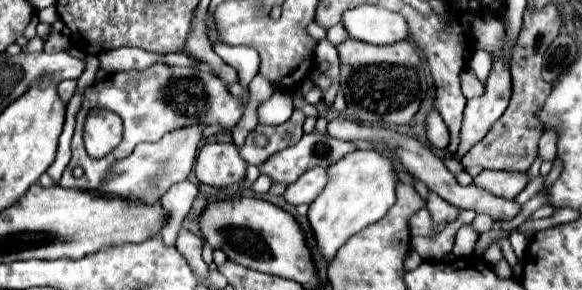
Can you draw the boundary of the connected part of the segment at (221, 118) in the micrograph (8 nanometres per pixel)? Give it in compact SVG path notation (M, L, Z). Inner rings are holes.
M153 64L143 72L117 72L107 76L103 82L93 84L83 98L81 110L77 114L77 126L73 134L73 154L71 162L67 164L63 178L59 180L61 188L79 188L79 190L97 190L101 178L109 170L109 166L125 158L133 152L133 148L141 142L157 142L163 134L173 132L173 128L185 128L189 124L205 124L205 126L219 126L221 130L231 130L243 116L241 102L229 92L229 88L213 76L205 68L177 68L165 64ZM93 108L105 108L121 116L123 120L123 140L121 144L103 158L91 158L85 152L83 144L83 124L85 118ZM81 166L85 174L81 178L73 178L73 168Z

